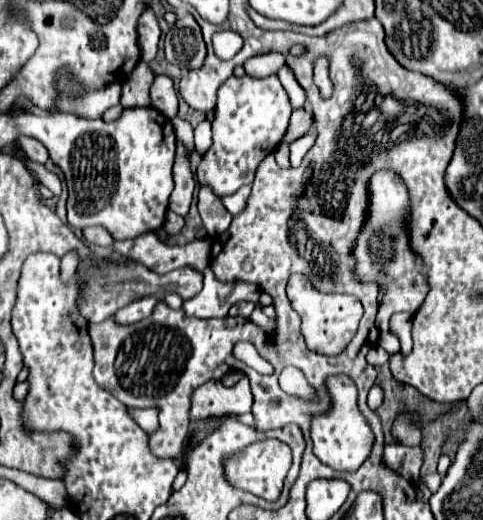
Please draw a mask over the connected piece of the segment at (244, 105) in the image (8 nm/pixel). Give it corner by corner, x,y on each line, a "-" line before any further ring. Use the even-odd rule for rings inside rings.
275,74
261,80
251,76
231,76
217,92
213,146
201,158
197,168
199,184
209,184
219,198
237,192
245,184
251,184
259,162
279,146
289,124
289,116
291,106

